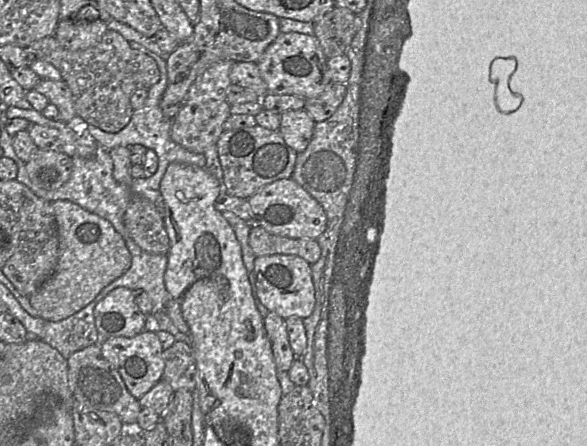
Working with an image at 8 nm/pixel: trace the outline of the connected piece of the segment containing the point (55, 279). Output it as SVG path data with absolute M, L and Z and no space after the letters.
M59 200L52 203L59 239L59 258L53 273L35 293L28 296L37 316L45 321L63 320L86 307L103 288L131 266L126 238L105 218L78 204Z

